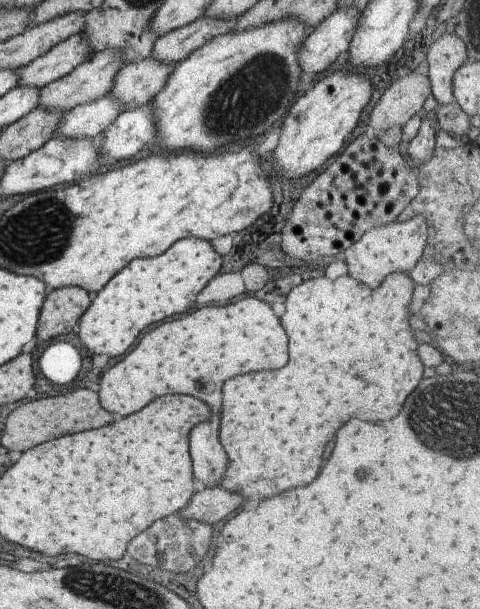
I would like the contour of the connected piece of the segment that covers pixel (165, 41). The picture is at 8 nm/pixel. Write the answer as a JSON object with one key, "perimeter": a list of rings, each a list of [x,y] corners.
{"perimeter":[[[200,17],[188,25],[157,37],[149,57],[163,64],[175,64],[208,40],[228,33],[233,29],[234,21]]]}

